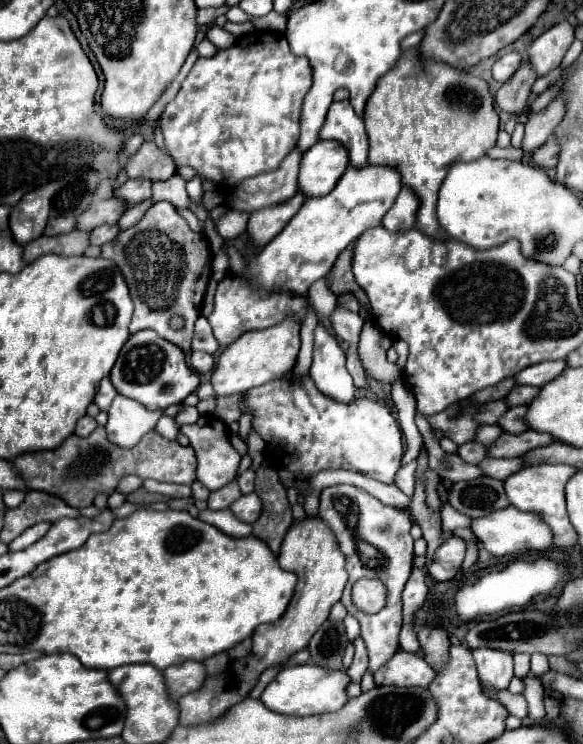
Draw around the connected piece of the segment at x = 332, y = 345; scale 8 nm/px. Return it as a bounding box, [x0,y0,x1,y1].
[309,324,355,402]

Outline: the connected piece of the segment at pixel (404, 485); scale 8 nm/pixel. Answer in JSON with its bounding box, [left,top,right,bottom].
[395,459,417,497]

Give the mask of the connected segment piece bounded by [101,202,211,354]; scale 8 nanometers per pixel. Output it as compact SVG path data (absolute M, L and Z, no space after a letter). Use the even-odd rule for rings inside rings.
M157 202L135 226L123 230L113 242L105 244L101 256L115 260L127 278L135 302L135 314L129 326L131 334L151 328L159 332L161 338L179 346L185 354L191 352L193 324L201 314L199 308L211 276L211 250L207 238L195 234L173 204ZM173 316L181 316L185 328L171 328L169 322Z

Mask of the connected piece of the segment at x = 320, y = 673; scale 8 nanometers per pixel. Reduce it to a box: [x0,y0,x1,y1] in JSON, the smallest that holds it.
[261,664,349,716]

